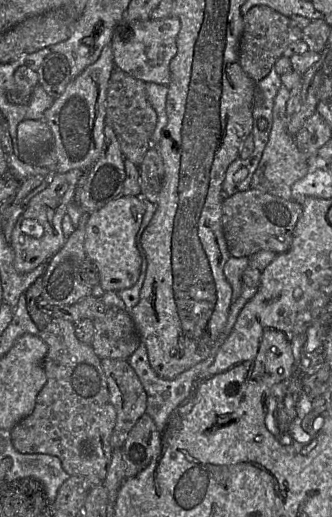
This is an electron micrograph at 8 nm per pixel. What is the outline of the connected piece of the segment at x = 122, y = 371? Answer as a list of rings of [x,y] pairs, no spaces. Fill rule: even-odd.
[[[105,358],[101,359],[101,365],[107,380],[110,401],[116,410],[116,423],[110,437],[110,444],[113,449],[122,448],[130,430],[146,411],[147,396],[128,360]]]

